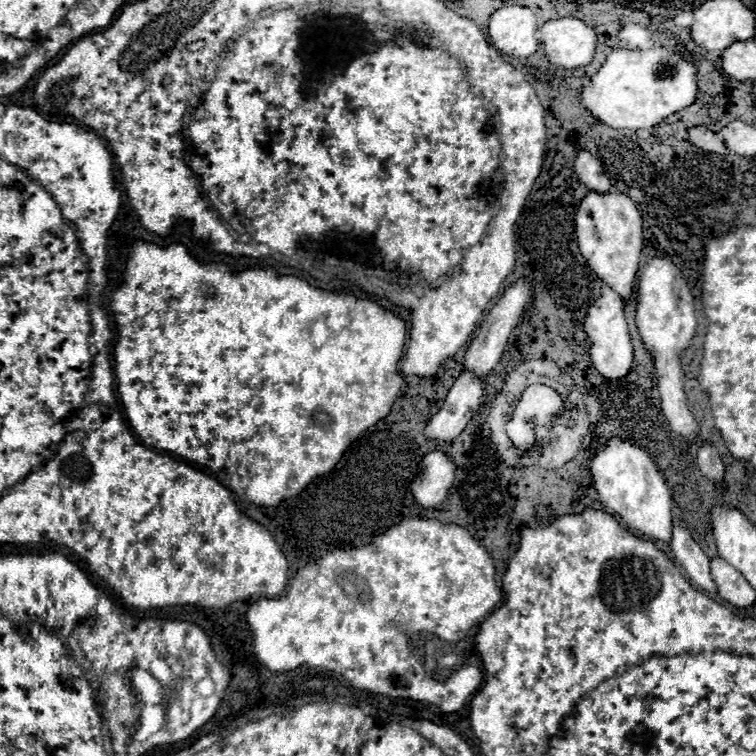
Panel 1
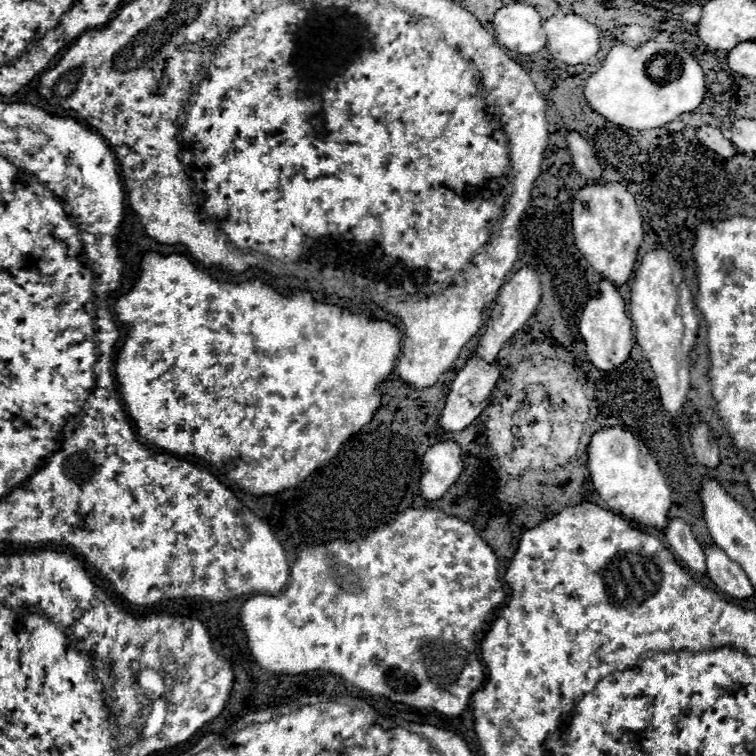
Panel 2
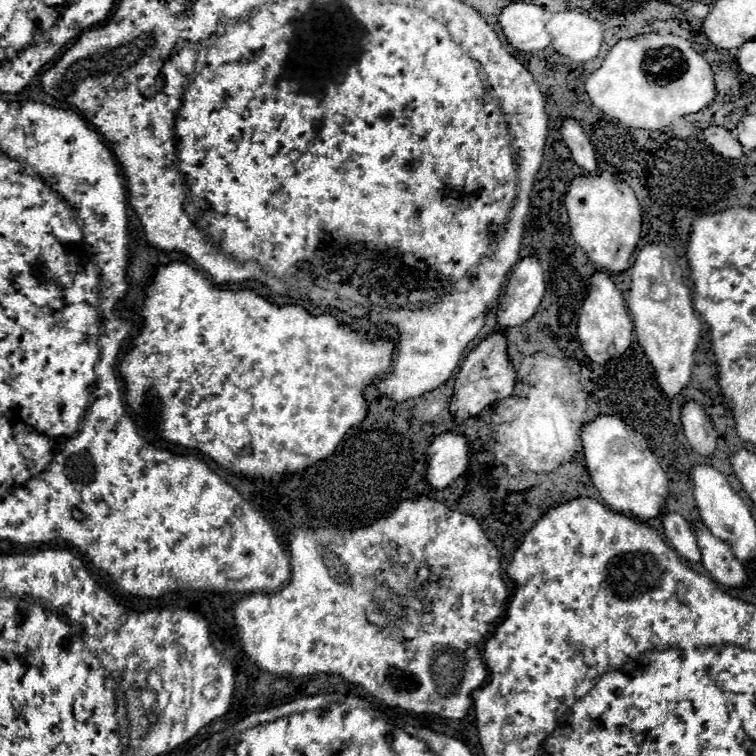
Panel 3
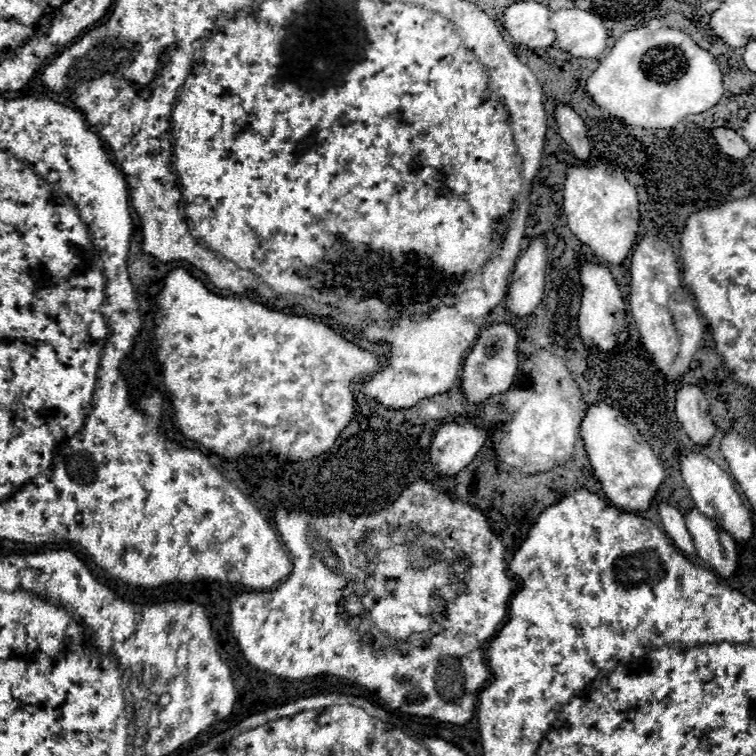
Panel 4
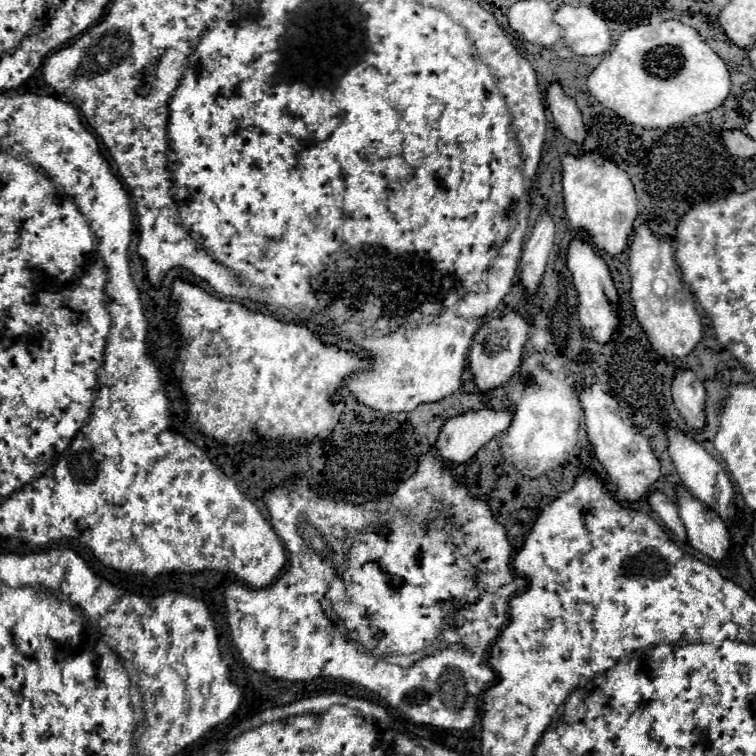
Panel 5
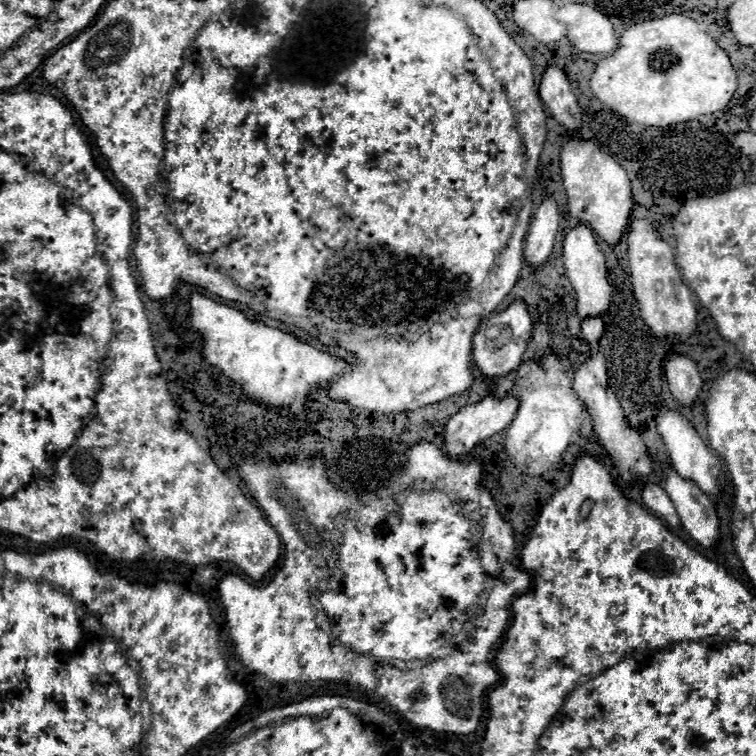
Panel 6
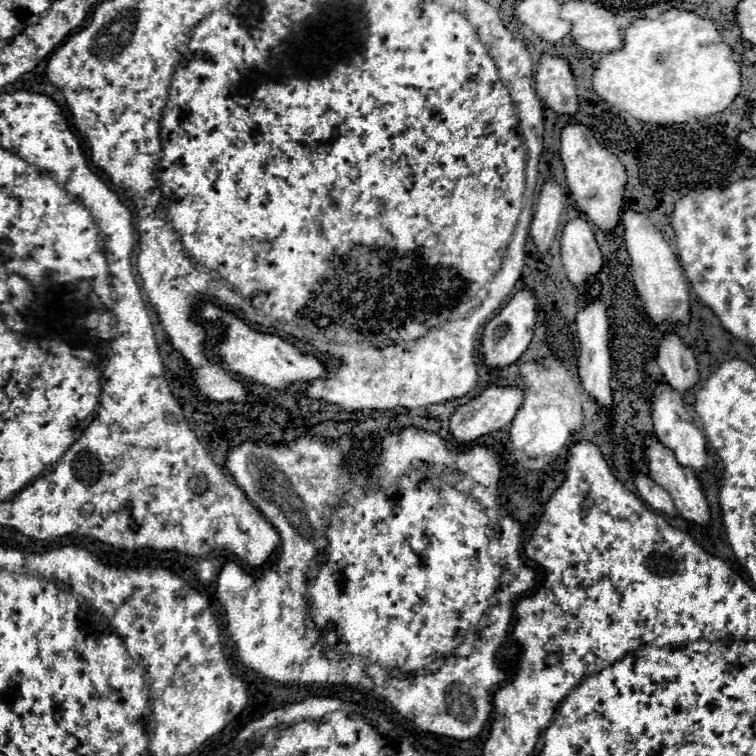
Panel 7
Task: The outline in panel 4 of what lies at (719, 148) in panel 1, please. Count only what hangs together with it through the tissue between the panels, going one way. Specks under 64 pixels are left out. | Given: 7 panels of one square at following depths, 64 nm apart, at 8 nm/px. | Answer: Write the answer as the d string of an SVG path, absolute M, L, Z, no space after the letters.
M712 128L710 134L714 136L716 144L720 146L720 150L732 158L746 158L750 154L750 146L748 142L742 140L740 134L736 134L734 130L728 128Z

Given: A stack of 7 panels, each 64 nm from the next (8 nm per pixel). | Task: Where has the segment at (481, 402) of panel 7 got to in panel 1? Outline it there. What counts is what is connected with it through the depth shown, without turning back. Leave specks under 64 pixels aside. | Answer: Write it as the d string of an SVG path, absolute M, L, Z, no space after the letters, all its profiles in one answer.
M434 450L426 454L420 464L420 474L410 484L414 504L422 510L442 504L454 482L454 470L454 462L444 452Z

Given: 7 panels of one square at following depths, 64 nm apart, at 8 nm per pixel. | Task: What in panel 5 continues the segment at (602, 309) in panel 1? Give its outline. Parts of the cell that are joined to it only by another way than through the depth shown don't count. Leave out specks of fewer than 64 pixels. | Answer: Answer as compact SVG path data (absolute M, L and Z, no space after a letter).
M578 238L578 240L570 242L566 264L568 264L568 270L572 272L574 286L578 290L578 322L580 322L584 336L598 344L610 342L610 338L618 326L618 310L616 310L618 290L612 282L606 262L594 252L592 244L586 238Z

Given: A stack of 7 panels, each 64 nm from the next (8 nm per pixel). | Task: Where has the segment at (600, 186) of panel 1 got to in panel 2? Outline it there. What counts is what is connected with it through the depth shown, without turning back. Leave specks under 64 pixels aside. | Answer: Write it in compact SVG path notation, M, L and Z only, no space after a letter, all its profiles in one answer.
M576 130L566 134L566 142L568 142L568 148L572 152L574 170L578 174L582 174L588 182L600 184L602 182L602 172L600 172L600 164L598 164L596 156L594 156L590 144Z

